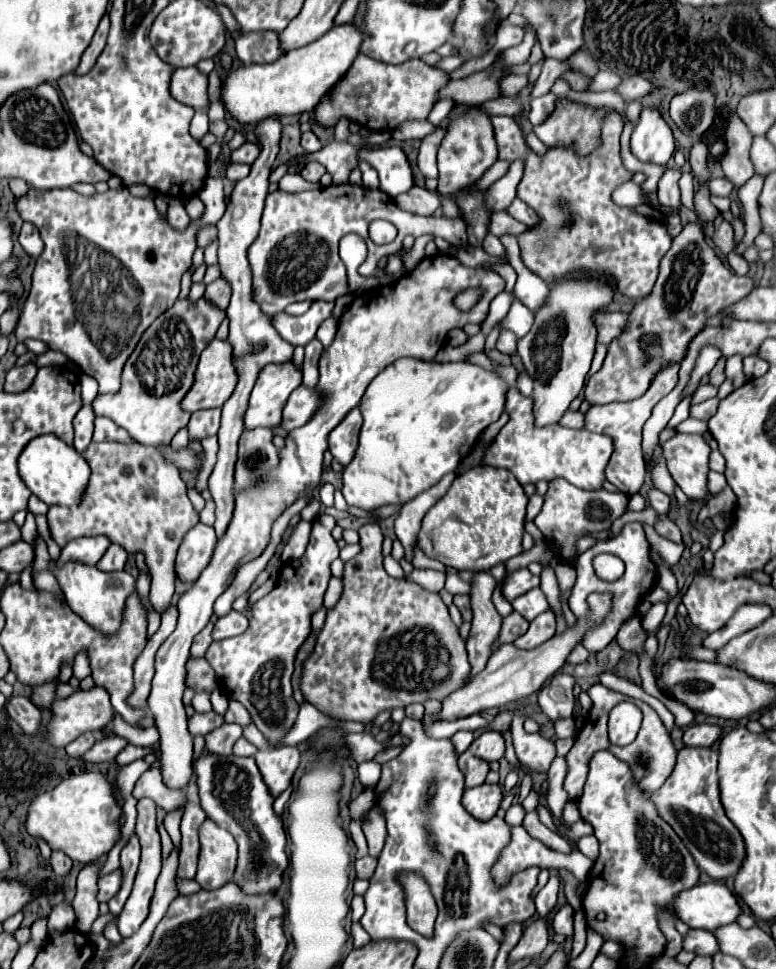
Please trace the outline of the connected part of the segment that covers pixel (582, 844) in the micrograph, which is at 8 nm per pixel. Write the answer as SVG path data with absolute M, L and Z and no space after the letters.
M583 836L577 844L577 848L589 858L589 860L595 860L599 856L599 844L595 840L595 836Z

